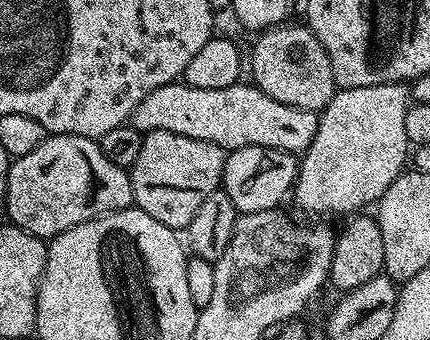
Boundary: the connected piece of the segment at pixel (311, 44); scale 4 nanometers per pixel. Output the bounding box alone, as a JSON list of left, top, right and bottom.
[249,25,337,112]

